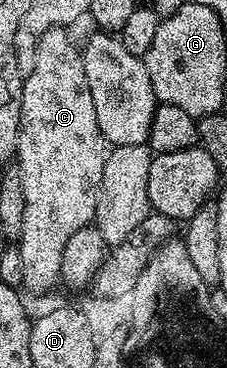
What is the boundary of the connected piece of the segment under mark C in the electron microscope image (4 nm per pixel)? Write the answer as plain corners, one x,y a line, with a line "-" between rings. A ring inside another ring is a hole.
66,28
44,30
34,51
34,69
22,82
20,102
20,138
16,166
24,182
24,230
18,236
16,247
23,267
21,287
30,292
46,292
62,275
64,246
76,230
93,221
96,202
100,194
100,177
104,175
104,162
108,145
96,126
96,110
92,107
92,90
84,78
82,53
70,41

